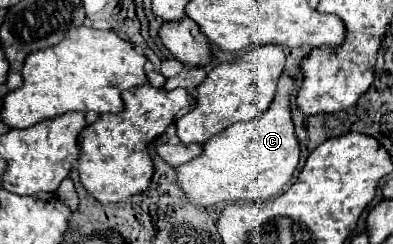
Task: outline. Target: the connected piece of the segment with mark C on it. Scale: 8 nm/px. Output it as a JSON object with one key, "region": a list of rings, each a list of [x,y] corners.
{"region":[[[282,76],[276,100],[264,116],[228,126],[204,144],[202,156],[176,168],[178,184],[192,204],[208,206],[234,200],[270,200],[282,190],[282,186],[292,178],[300,158],[290,114],[290,96],[294,86],[294,78]]]}

